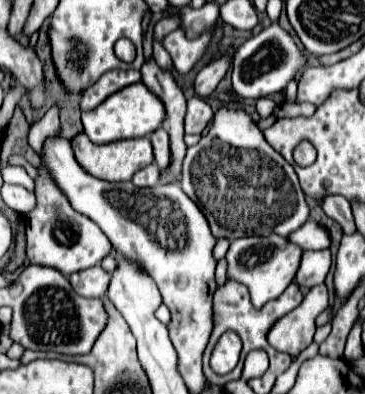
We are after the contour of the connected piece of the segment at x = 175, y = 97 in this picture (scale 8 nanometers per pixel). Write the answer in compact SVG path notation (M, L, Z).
M151 60L141 68L143 84L165 104L165 120L163 128L169 134L171 162L161 170L161 182L171 184L179 180L181 162L185 158L185 142L183 142L183 116L185 116L185 96L175 84L171 72L161 72L157 64Z

